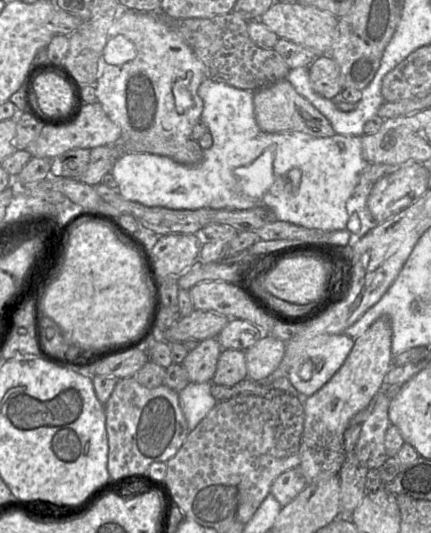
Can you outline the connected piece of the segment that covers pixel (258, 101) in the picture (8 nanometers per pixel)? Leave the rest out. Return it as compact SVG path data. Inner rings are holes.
M286 78L254 92L254 113L258 126L267 133L302 132L314 137L335 134L329 120L298 94Z

